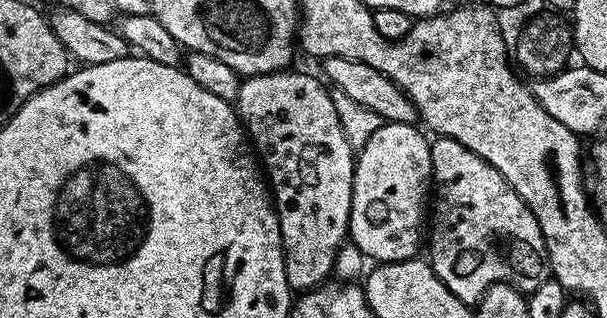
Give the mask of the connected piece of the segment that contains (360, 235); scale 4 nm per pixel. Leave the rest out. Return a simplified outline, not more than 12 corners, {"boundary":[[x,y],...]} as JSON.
{"boundary":[[382,124],[354,163],[348,230],[374,263],[424,245],[432,159]]}

